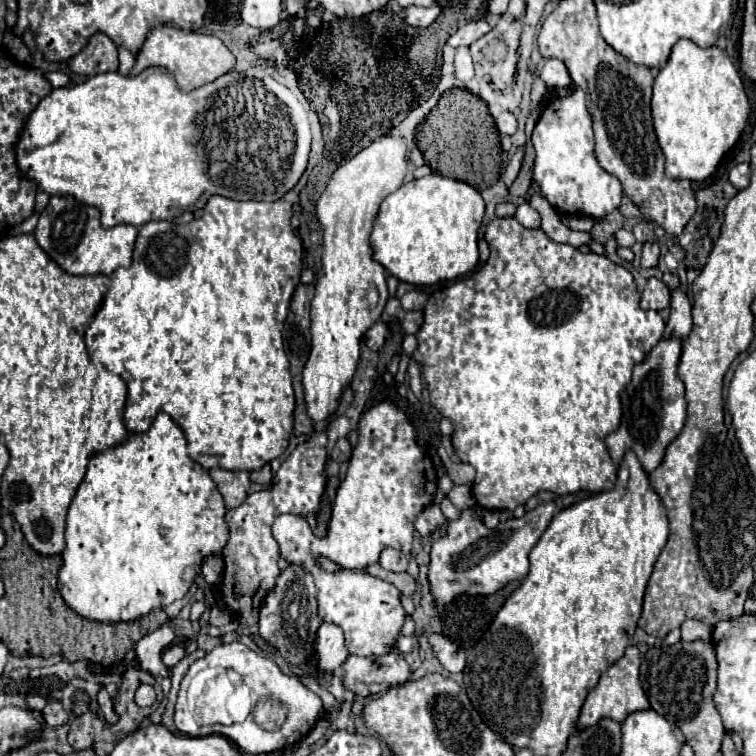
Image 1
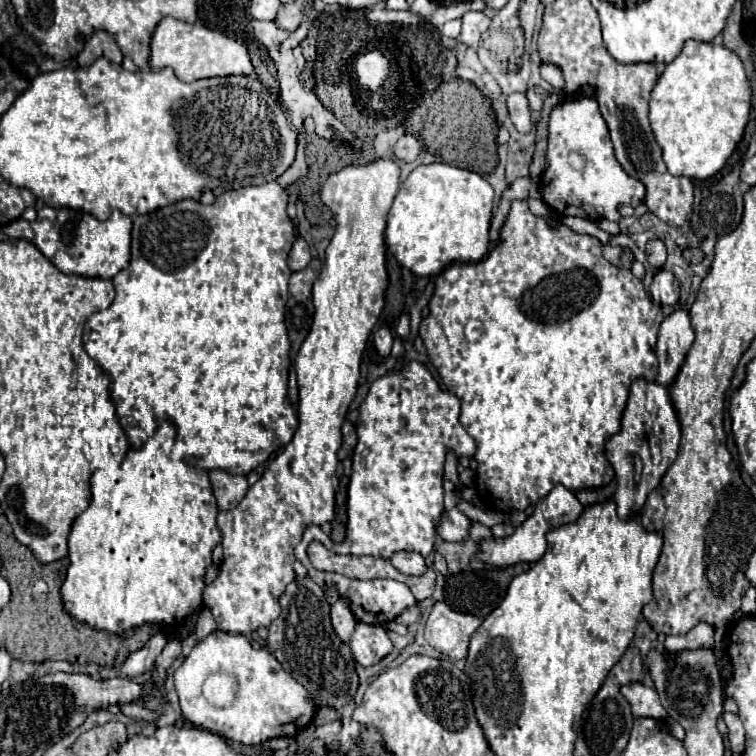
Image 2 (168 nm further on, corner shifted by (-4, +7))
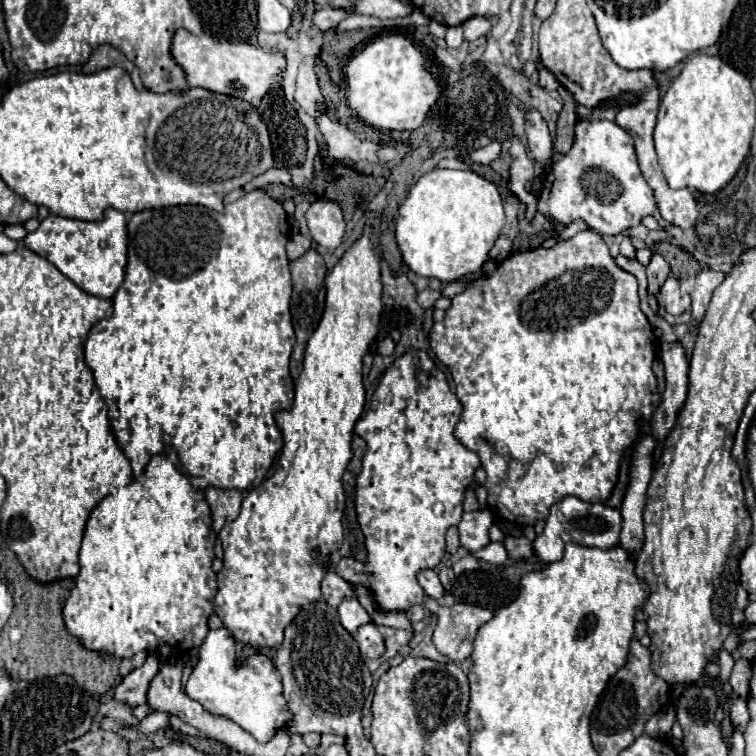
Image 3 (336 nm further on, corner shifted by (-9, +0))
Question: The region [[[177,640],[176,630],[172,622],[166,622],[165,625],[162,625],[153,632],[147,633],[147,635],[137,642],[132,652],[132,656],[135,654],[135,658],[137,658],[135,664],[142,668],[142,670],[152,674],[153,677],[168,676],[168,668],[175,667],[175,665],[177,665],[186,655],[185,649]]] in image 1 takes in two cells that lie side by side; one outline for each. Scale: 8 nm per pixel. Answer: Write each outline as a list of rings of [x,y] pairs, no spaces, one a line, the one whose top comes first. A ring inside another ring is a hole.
[[[166,622],[165,625],[147,633],[137,642],[132,652],[132,656],[135,654],[135,658],[137,658],[135,664],[152,674],[153,677],[168,676],[168,669],[162,661],[162,653],[177,640],[172,622]]]
[[[179,641],[169,645],[164,653],[162,653],[163,664],[168,668],[175,667],[177,663],[185,657],[185,649],[180,645]]]

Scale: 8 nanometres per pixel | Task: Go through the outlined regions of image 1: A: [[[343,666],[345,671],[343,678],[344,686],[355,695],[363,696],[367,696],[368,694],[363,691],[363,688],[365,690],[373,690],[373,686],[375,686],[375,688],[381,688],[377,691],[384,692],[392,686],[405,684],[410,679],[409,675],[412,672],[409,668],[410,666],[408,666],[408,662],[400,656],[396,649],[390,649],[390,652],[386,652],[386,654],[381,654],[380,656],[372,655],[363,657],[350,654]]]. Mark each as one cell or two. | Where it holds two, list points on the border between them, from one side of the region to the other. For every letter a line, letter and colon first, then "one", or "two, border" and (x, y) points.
A: one

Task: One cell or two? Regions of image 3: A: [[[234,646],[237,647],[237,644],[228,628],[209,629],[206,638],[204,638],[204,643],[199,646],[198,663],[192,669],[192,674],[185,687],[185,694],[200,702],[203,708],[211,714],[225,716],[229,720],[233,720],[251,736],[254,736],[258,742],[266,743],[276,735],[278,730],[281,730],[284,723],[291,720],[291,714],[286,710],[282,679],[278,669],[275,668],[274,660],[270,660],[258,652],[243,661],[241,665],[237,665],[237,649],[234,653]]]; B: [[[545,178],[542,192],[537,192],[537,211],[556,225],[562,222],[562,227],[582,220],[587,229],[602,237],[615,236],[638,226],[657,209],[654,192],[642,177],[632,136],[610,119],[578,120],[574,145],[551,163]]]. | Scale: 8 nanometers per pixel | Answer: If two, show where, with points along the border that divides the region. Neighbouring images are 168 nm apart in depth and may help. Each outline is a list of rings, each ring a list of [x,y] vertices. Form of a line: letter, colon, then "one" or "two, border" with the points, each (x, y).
A: one
B: one

